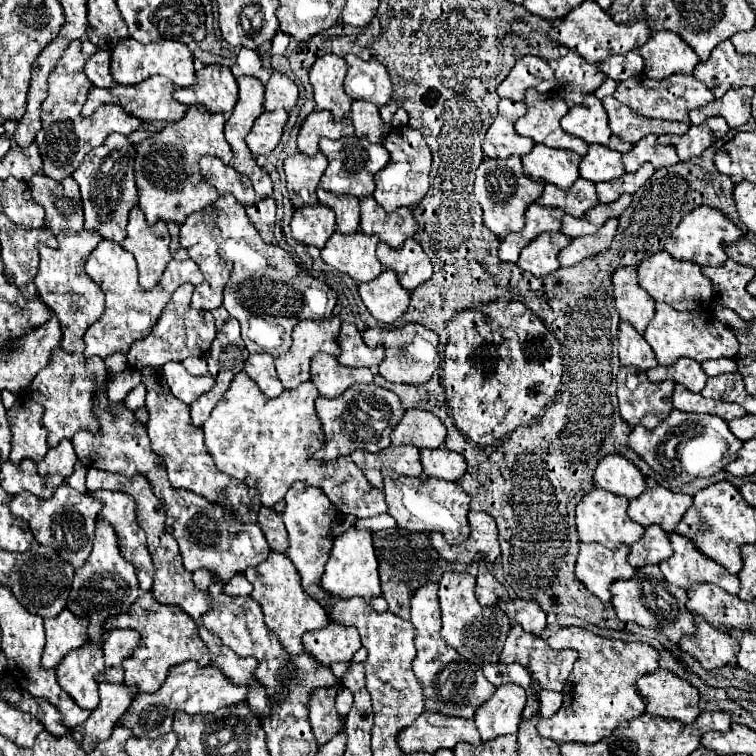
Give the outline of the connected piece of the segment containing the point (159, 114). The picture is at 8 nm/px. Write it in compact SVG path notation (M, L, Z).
M153 76L153 78L147 78L145 82L139 82L137 86L111 86L111 88L91 88L89 90L89 96L87 96L87 102L83 104L83 110L81 110L81 116L87 118L91 116L101 104L117 104L121 106L127 114L139 118L139 120L165 120L165 122L175 122L175 120L181 120L187 106L181 106L177 100L173 100L173 84L169 82L169 78L165 76Z

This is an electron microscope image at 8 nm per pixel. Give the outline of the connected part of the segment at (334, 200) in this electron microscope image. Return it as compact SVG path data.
M321 186L317 188L317 198L323 206L331 208L337 216L337 230L341 234L357 234L359 232L359 200L353 196L335 196L325 192Z

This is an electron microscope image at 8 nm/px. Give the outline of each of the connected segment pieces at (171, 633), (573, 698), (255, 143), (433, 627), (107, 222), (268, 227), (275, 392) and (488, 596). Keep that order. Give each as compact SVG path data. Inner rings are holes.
M145 592L143 596L137 598L137 602L133 602L131 614L119 614L119 616L107 618L103 622L103 628L107 632L113 629L133 628L141 634L139 646L133 650L133 654L127 660L123 660L125 684L135 686L139 694L157 692L161 684L165 682L171 666L183 664L187 660L195 660L203 666L211 662L209 650L205 642L199 638L197 624L193 622L193 618L187 612L183 612L179 606L159 604L151 592Z
M569 626L555 632L547 644L553 650L577 650L579 658L571 670L571 676L563 688L563 706L553 718L541 718L537 722L537 734L561 742L581 742L595 744L621 726L627 720L633 720L645 712L643 700L635 692L635 682L639 676L649 674L659 668L659 652L649 644L641 642L621 642L595 636L589 630Z
M275 110L275 112L263 112L249 136L247 136L247 146L249 150L253 150L255 156L261 154L269 154L275 150L275 146L279 144L281 136L283 136L283 126L287 122L287 112L285 110Z
M437 584L421 586L417 594L411 598L411 622L417 630L417 656L413 660L413 672L417 680L423 686L425 696L425 708L447 714L447 716L459 716L459 718L473 718L475 710L487 702L489 696L493 696L495 686L483 676L481 668L461 660L455 648L445 644L441 638L441 608L439 608L439 596L437 596Z
M111 134L99 148L93 148L85 162L73 172L81 190L81 202L85 212L85 230L97 232L101 238L121 244L125 238L125 226L129 210L137 204L137 188L133 178L135 148L123 134Z
M261 198L255 204L245 208L249 220L257 228L259 236L265 244L271 244L273 240L273 224L275 224L275 200L273 198Z
M251 354L249 362L245 362L245 372L269 398L277 398L285 390L275 372L275 360L269 354Z
M479 564L479 572L477 572L477 600L481 606L491 606L497 604L497 600L501 598L501 584L491 576L491 572L485 568L485 564Z

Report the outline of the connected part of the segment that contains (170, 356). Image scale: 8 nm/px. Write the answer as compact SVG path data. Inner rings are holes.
M185 283L175 290L175 294L171 296L171 302L163 308L161 318L157 320L157 324L153 326L151 334L147 334L145 338L133 342L129 354L127 354L127 362L131 368L141 370L145 366L157 366L161 368L163 364L175 360L175 362L183 362L189 356L205 356L211 348L211 342L215 338L215 318L211 312L201 312L191 308L191 294L193 294L193 284Z

